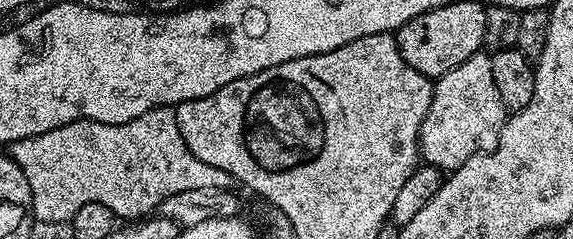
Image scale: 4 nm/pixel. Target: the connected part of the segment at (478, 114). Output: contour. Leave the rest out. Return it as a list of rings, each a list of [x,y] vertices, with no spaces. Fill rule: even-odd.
[[[479,51],[464,59],[460,67],[448,71],[434,81],[434,98],[420,127],[418,147],[427,165],[443,171],[459,169],[472,155],[490,153],[498,145],[508,110],[500,103],[496,83],[492,79],[492,56]]]

